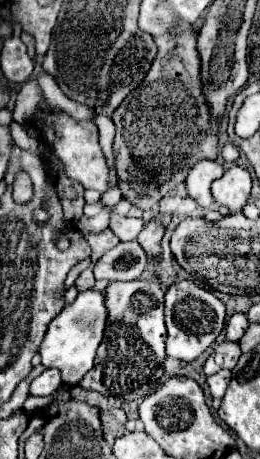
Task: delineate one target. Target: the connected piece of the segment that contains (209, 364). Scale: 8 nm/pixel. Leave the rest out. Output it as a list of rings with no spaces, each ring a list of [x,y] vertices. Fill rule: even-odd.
[[[226,340],[226,342],[218,344],[216,350],[208,356],[208,360],[206,360],[206,364],[204,364],[204,374],[206,374],[206,376],[212,376],[212,374],[216,374],[216,372],[222,370],[222,368],[230,368],[230,370],[232,370],[232,368],[236,366],[240,354],[242,354],[242,352],[240,352],[240,348],[238,348],[238,342]]]

